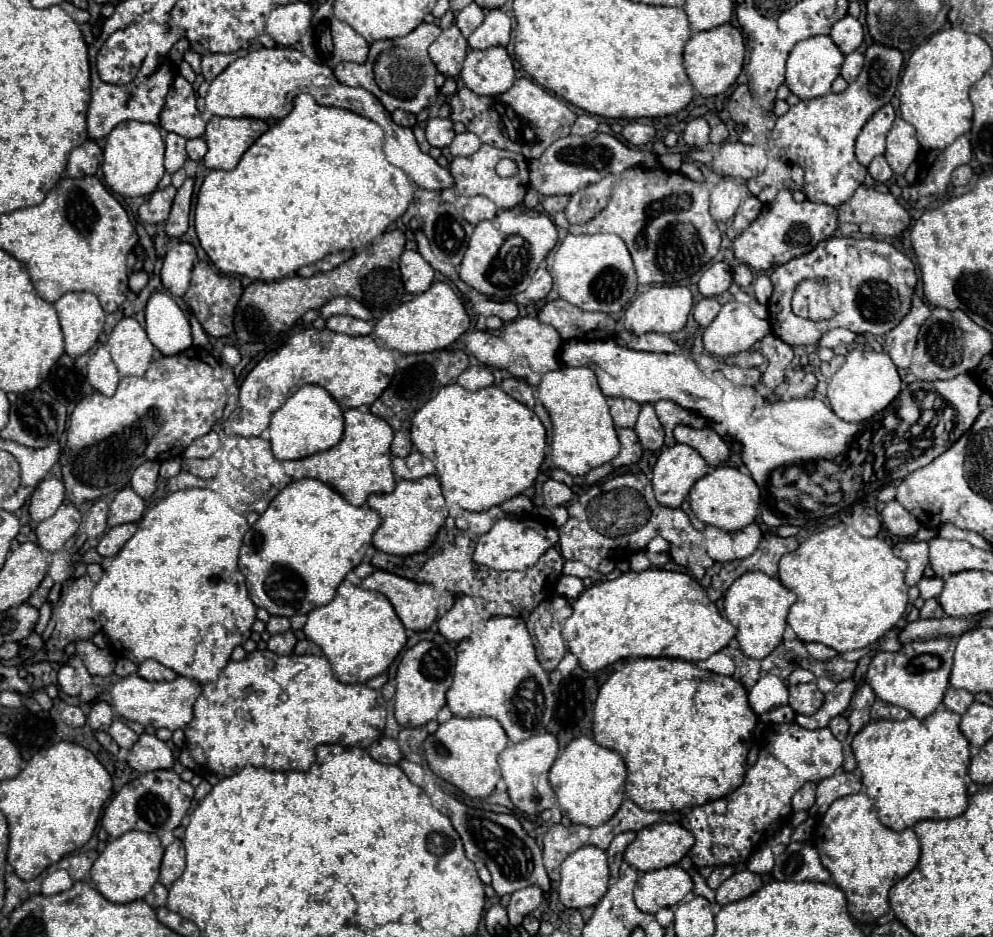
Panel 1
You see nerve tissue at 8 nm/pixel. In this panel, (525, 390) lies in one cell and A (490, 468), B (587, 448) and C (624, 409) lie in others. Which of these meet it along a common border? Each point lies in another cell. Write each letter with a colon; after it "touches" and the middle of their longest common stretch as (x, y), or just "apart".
A: touches (512, 397)
B: touches (534, 395)
C: apart

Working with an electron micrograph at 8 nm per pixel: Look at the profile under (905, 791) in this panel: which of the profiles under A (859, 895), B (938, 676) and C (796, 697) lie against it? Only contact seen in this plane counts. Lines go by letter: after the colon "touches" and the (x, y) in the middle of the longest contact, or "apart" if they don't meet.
A: touches (879, 818)
B: touches (926, 717)
C: apart

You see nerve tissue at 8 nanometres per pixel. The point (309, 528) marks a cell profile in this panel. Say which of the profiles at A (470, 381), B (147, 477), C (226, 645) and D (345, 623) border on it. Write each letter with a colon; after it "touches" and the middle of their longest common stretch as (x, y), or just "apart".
A: apart
B: apart
C: touches (238, 557)
D: touches (334, 595)

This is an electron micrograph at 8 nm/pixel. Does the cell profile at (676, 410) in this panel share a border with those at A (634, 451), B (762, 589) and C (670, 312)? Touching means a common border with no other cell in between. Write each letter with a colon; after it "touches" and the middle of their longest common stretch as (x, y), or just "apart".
A: apart
B: apart
C: apart

